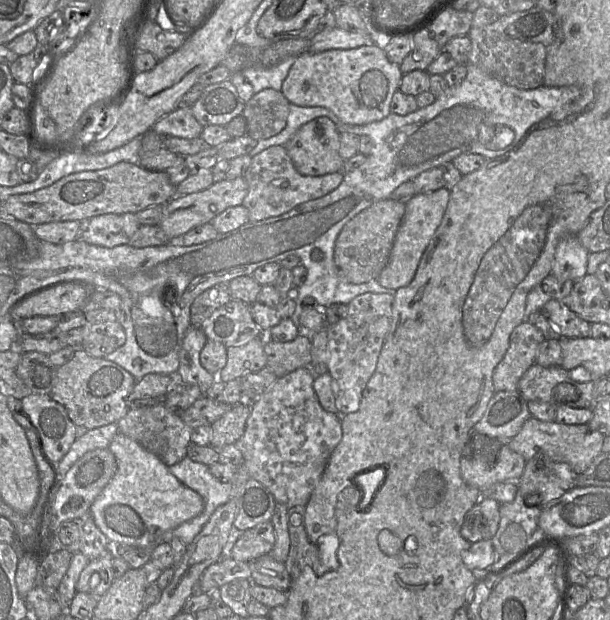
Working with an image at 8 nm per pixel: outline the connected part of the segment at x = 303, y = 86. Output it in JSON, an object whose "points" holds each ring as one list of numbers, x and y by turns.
{"points":[[375,44,353,49,331,49,319,53,307,51,296,57,282,83,281,92,292,104,302,107,324,107,344,123,365,125,380,121,391,113,390,102,393,94,399,90,402,76,399,65,390,62,384,50]]}

